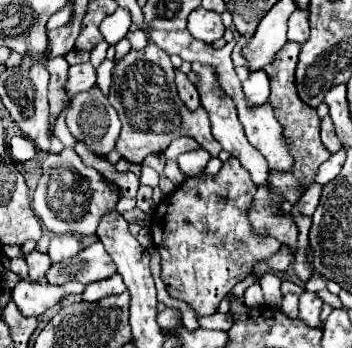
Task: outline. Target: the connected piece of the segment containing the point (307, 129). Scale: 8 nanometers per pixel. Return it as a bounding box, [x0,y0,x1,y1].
[264,41,330,201]

